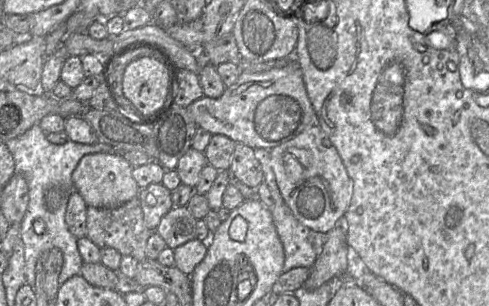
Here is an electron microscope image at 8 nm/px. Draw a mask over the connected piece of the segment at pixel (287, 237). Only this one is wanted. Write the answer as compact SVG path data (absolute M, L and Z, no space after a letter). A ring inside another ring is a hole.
M253 150L262 167L263 182L268 185L274 200L273 206L268 209L272 213L276 231L284 248L283 273L297 267L311 269L317 259L317 253L309 240L309 231L312 230L302 225L284 202L271 167L270 150Z

